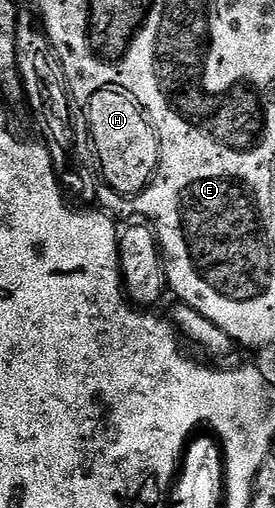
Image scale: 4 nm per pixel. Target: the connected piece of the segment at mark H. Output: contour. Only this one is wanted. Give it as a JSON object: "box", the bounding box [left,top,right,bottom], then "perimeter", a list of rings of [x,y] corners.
{"box":[84,87,160,199],"perimeter":[[[113,87],[95,92],[86,102],[85,109],[88,109],[84,113],[85,119],[88,120],[88,137],[92,140],[92,149],[96,152],[97,159],[100,160],[100,173],[104,176],[105,183],[116,192],[116,195],[123,195],[128,199],[135,197],[152,182],[156,166],[160,163],[158,135],[152,122],[148,120],[148,114],[127,91]]]}

